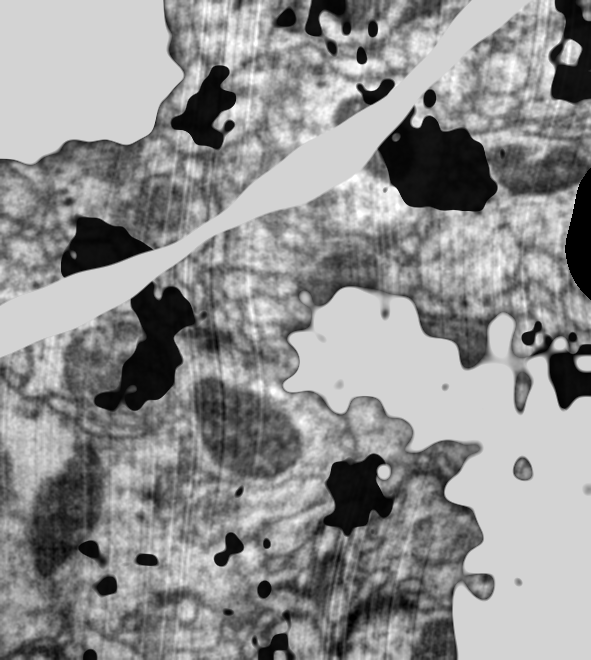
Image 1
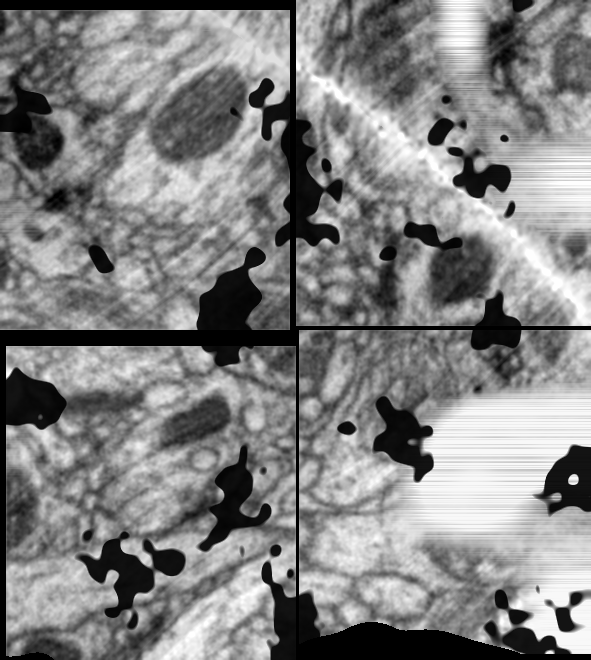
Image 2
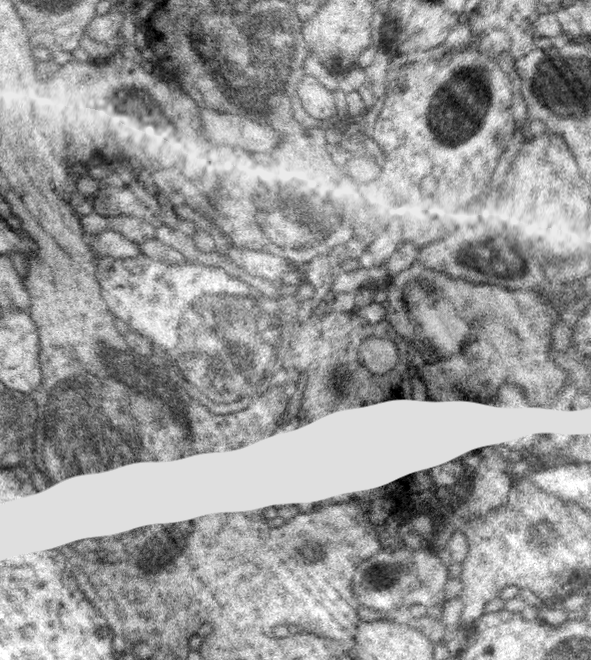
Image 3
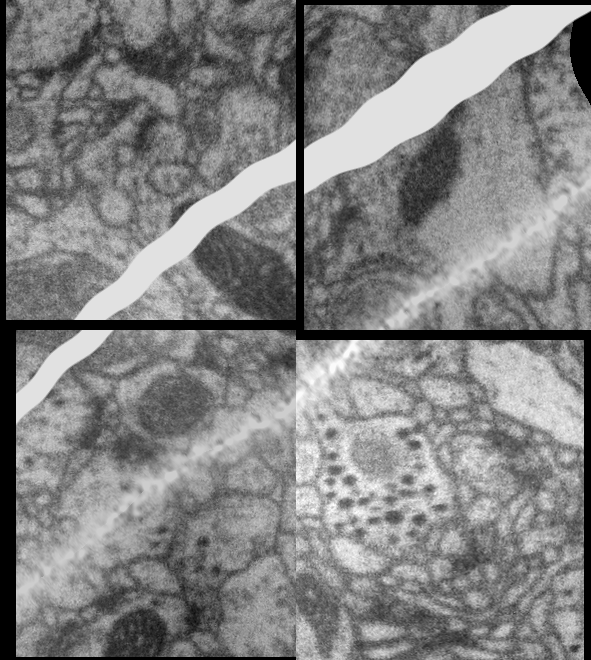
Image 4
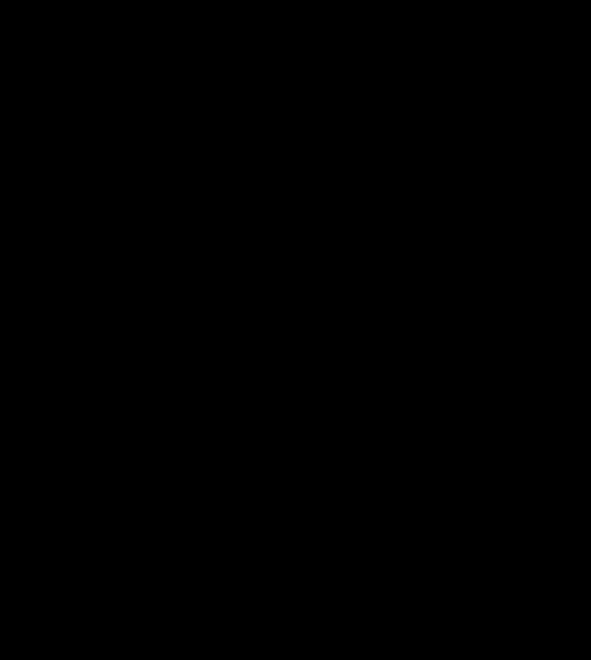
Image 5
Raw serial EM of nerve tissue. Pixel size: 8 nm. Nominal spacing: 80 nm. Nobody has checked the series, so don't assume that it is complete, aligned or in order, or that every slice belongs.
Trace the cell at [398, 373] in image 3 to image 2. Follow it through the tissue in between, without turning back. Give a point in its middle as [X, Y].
[466, 276]

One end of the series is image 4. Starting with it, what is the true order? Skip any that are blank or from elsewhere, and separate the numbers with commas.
4, 1, 2, 3

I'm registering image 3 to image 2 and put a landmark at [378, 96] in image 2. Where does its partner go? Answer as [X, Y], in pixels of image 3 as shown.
[478, 327]

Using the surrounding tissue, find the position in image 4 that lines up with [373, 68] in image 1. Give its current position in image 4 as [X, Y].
[123, 571]

